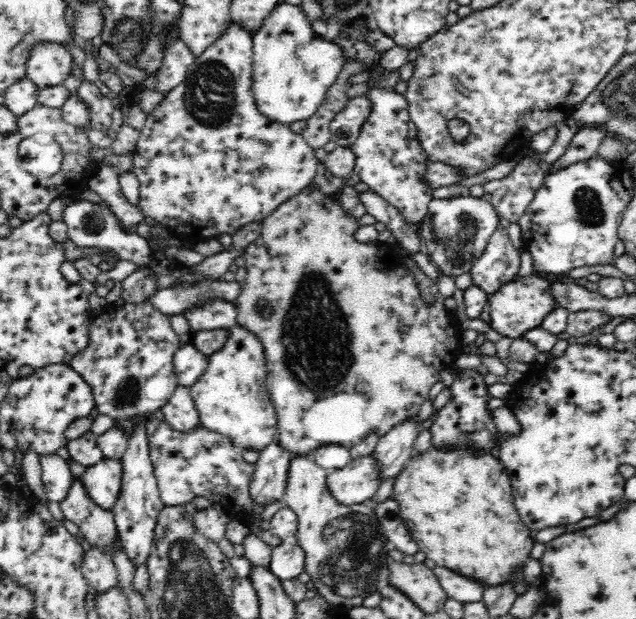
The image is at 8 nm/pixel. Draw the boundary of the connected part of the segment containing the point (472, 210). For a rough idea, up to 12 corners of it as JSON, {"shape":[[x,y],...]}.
{"shape":[[484,198],[432,199],[418,223],[442,274],[470,273],[500,216]]}

